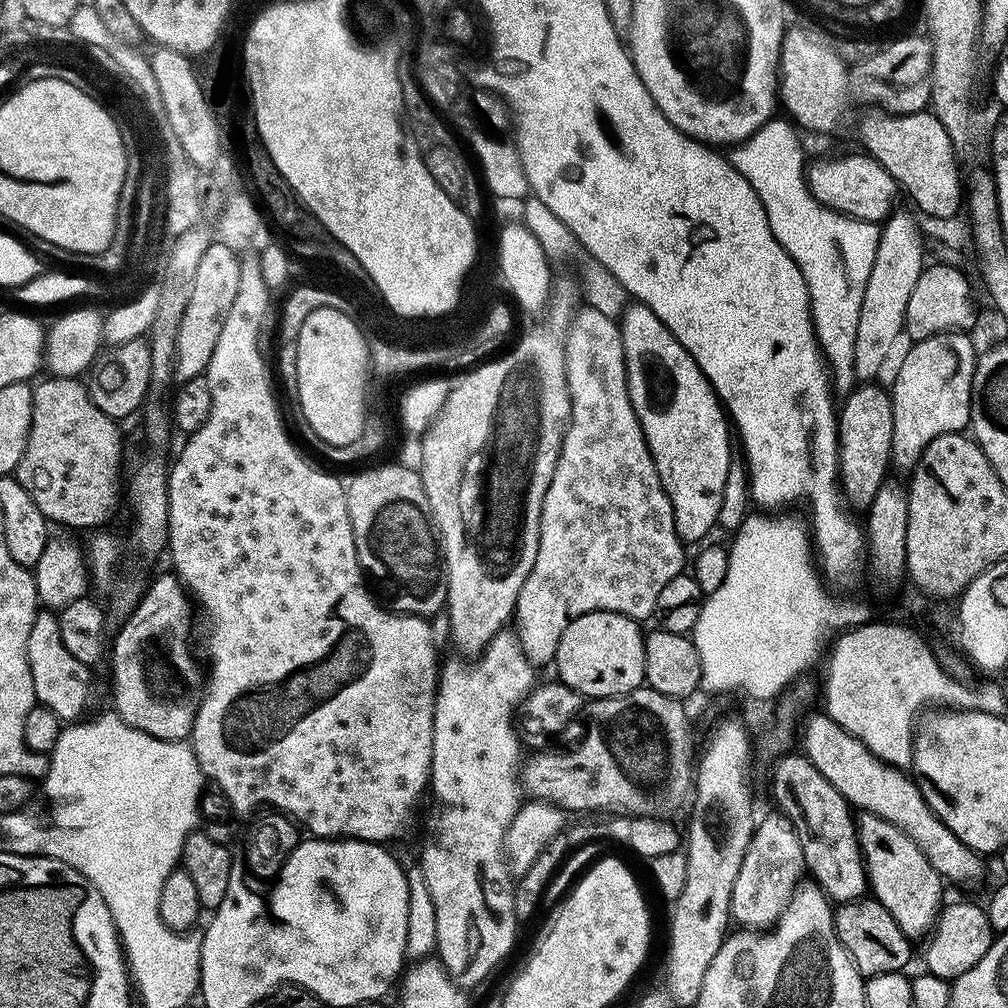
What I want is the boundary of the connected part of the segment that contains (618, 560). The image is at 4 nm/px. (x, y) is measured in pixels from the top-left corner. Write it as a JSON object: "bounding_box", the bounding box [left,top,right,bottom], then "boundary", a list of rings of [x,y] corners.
{"bounding_box":[514,306,686,666],"boundary":[[[584,306],[577,311],[576,315],[572,318],[572,324],[568,327],[568,337],[564,343],[564,349],[566,350],[566,382],[568,383],[568,393],[570,394],[570,414],[572,415],[568,419],[568,428],[564,432],[564,441],[560,447],[560,453],[558,454],[558,466],[554,466],[554,478],[550,482],[550,490],[546,490],[546,502],[542,502],[542,522],[540,523],[540,537],[538,538],[538,558],[534,558],[534,566],[530,570],[530,574],[526,578],[526,582],[522,582],[522,590],[518,594],[518,602],[516,603],[516,611],[514,613],[514,625],[516,624],[516,632],[520,635],[520,645],[518,645],[519,651],[526,654],[528,664],[534,666],[534,664],[548,664],[551,665],[556,658],[556,651],[558,650],[558,642],[562,638],[562,634],[566,630],[566,626],[570,626],[570,622],[574,618],[578,618],[582,614],[587,612],[617,612],[623,616],[631,616],[633,620],[637,622],[644,622],[644,619],[651,617],[656,611],[656,603],[658,602],[658,593],[666,587],[666,582],[670,582],[670,578],[681,575],[686,568],[686,560],[684,564],[684,548],[686,548],[685,541],[681,540],[678,530],[674,526],[674,510],[670,506],[670,498],[665,494],[662,482],[658,478],[658,470],[654,466],[654,458],[650,454],[650,450],[646,446],[646,438],[642,434],[642,426],[638,422],[638,418],[634,414],[634,406],[630,402],[630,394],[628,393],[628,387],[626,386],[626,362],[624,361],[624,355],[622,354],[622,338],[620,337],[619,323],[613,317],[602,314],[598,310]]]}

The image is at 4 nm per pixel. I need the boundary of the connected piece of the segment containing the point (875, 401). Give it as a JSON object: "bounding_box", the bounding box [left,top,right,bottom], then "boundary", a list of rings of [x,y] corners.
{"bounding_box":[838,382,894,510],"boundary":[[[876,382],[861,383],[848,396],[843,397],[838,408],[840,434],[838,479],[845,501],[853,509],[867,510],[874,502],[878,488],[890,476],[888,468],[890,469],[892,464],[894,410],[889,389],[879,388],[878,385]]]}

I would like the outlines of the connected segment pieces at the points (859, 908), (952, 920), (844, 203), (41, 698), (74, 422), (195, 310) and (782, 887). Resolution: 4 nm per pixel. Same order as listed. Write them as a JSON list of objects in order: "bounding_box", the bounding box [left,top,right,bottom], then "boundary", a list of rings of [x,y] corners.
[{"bounding_box":[834,898,913,978],"boundary":[[[875,898],[845,899],[835,909],[834,926],[842,946],[846,946],[850,958],[865,978],[904,972],[912,960],[913,941],[901,930],[898,922],[890,918],[890,910],[886,910],[886,906],[882,906]]]},{"bounding_box":[924,900,994,982],"boundary":[[[956,900],[945,903],[936,917],[936,926],[927,937],[928,945],[924,948],[924,964],[929,973],[943,980],[954,982],[966,970],[978,966],[990,950],[994,933],[990,926],[990,918],[983,907],[971,904],[968,900]]]},{"bounding_box":[806,155,898,225],"boundary":[[[859,155],[840,156],[837,160],[816,160],[813,164],[811,161],[806,168],[808,188],[819,204],[841,212],[851,219],[879,225],[887,220],[897,207],[898,185],[874,157]]]},{"bounding_box":[26,610,92,722],"boundary":[[[40,610],[34,626],[30,626],[30,642],[26,642],[26,658],[34,678],[34,694],[39,707],[49,708],[61,722],[76,722],[92,700],[92,672],[89,665],[78,662],[62,642],[62,630],[57,613]]]},{"bounding_box":[14,379,121,530],"boundary":[[[47,379],[32,389],[30,434],[14,475],[53,525],[100,530],[120,504],[121,425],[94,406],[83,379]]]},{"bounding_box":[174,242,241,381],"boundary":[[[219,242],[211,243],[206,254],[202,254],[202,259],[198,261],[198,270],[194,273],[194,290],[190,293],[190,302],[186,302],[176,338],[174,372],[181,381],[205,375],[214,354],[214,346],[218,346],[218,334],[222,334],[222,326],[230,314],[230,306],[234,306],[234,298],[238,298],[240,262],[241,257],[237,253]]]},{"bounding_box":[731,816,804,930],"boundary":[[[766,816],[757,823],[746,858],[738,872],[731,894],[731,917],[750,930],[764,930],[776,923],[782,910],[799,887],[804,867],[804,845],[788,816]]]}]

